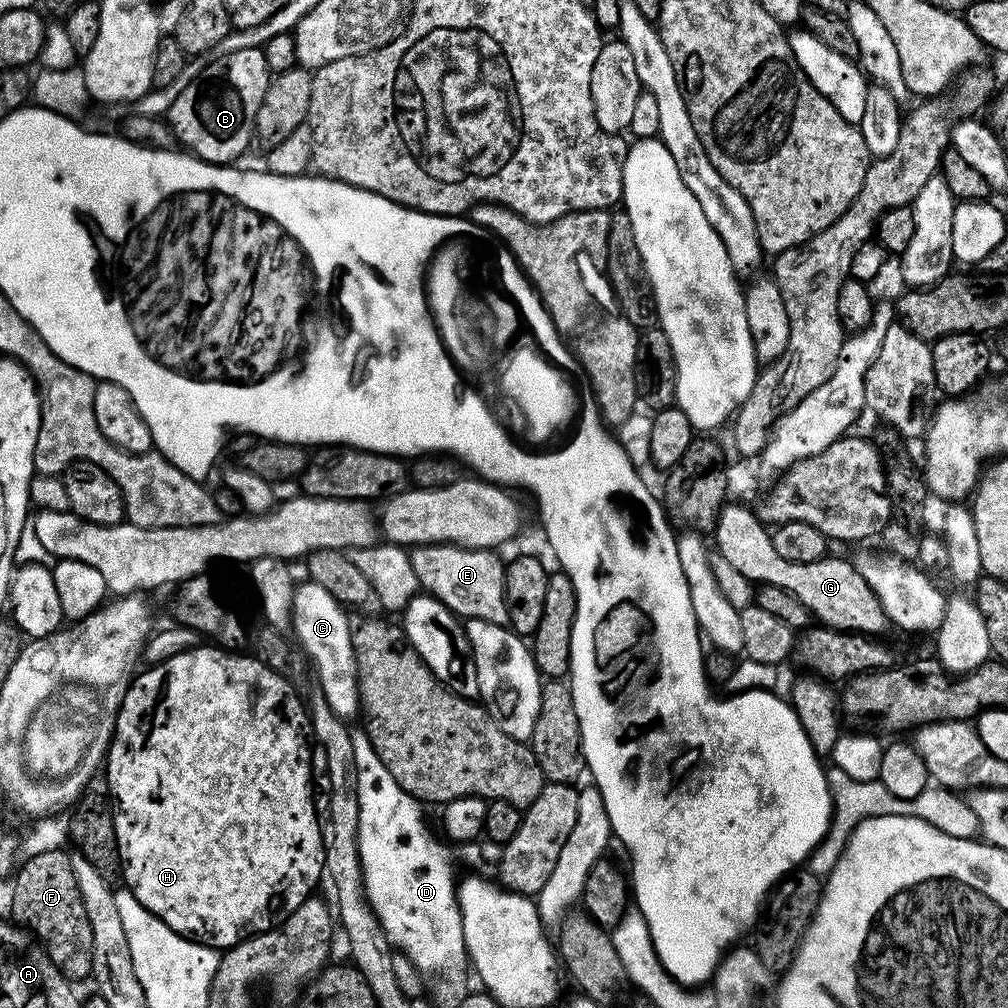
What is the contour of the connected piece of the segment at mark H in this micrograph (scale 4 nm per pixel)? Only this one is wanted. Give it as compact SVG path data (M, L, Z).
M199 645L160 664L151 665L128 685L127 694L120 704L120 713L116 716L116 731L112 733L112 744L106 757L107 795L114 805L112 821L114 834L118 838L122 880L128 883L125 884L127 891L134 894L146 911L152 912L179 936L187 936L208 948L227 950L241 940L273 927L281 917L294 911L315 893L312 891L316 883L320 876L322 880L325 875L324 834L321 817L316 817L316 804L312 801L312 752L308 749L306 704L300 701L301 693L286 682L286 678L274 674L274 670L265 668L263 662L251 655L242 656L243 653L209 645Z

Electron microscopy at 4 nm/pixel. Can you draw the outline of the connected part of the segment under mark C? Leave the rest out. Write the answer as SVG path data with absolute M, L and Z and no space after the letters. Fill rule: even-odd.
M311 582L297 583L292 600L292 614L290 617L291 631L296 631L295 643L302 649L305 657L310 661L314 669L314 676L320 679L319 691L324 701L330 706L330 710L341 721L348 722L352 715L361 711L360 686L356 682L356 659L352 649L352 628L348 624L349 613L336 601L322 586Z

